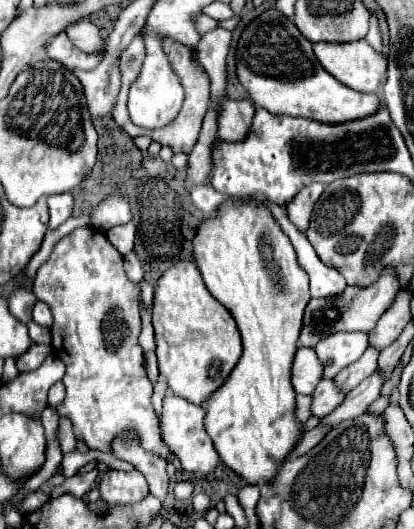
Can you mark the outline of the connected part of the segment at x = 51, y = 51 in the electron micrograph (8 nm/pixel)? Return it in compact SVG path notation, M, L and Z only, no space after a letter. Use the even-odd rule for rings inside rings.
M59 33L49 45L47 45L47 55L59 63L63 63L65 67L71 69L95 69L105 55L105 49L99 51L99 55L83 55L83 51L79 51L65 33Z

